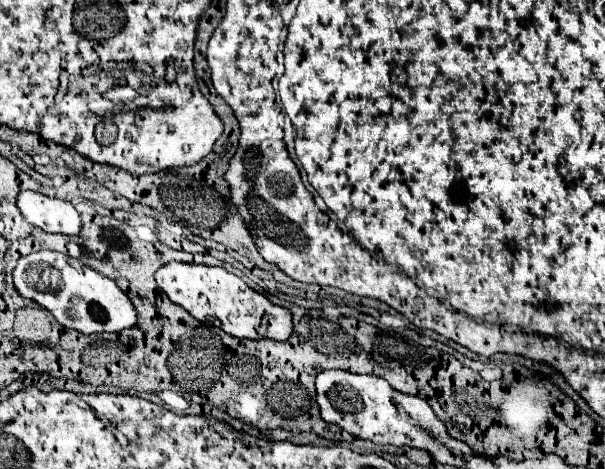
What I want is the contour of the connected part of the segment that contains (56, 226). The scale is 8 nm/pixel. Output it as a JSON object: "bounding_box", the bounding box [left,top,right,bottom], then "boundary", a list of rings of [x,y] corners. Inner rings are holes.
{"bounding_box":[17,192,81,236],"boundary":[[[21,192],[17,206],[27,222],[45,232],[75,236],[81,230],[81,216],[73,204],[57,198],[43,196],[39,192]]]}

